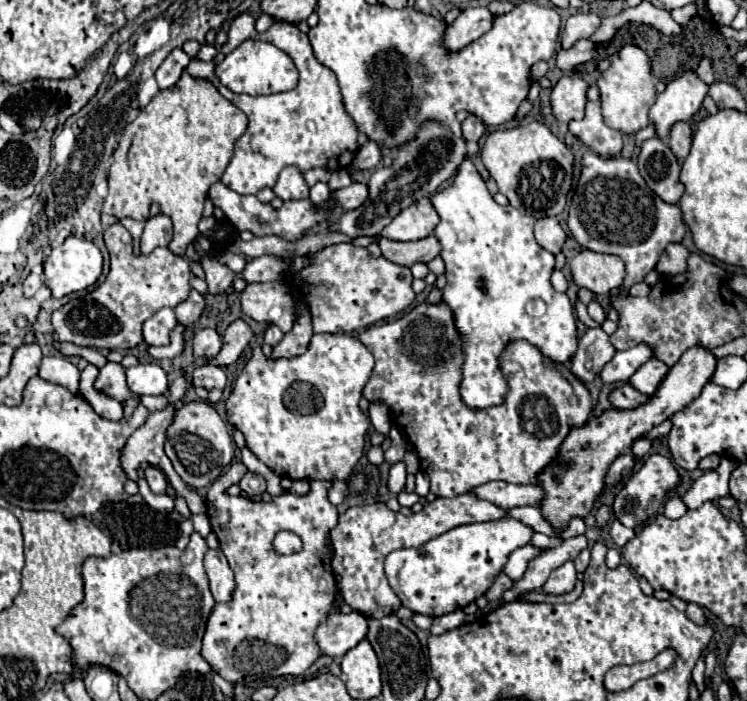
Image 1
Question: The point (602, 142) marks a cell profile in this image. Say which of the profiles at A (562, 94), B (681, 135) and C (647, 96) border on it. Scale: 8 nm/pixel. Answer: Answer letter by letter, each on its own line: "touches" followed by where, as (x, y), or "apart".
A: touches (583, 116)
B: apart
C: touches (606, 123)

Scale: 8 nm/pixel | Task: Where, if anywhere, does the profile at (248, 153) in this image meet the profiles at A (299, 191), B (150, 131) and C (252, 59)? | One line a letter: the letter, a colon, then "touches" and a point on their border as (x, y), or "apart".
A: touches (283, 169)
B: touches (206, 80)
C: touches (261, 94)

